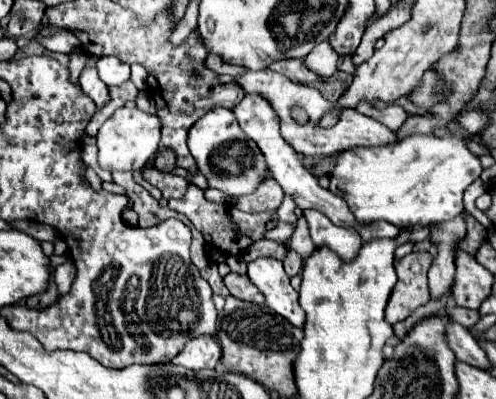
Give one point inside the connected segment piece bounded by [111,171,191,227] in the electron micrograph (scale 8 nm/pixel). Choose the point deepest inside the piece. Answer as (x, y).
(150, 213)

